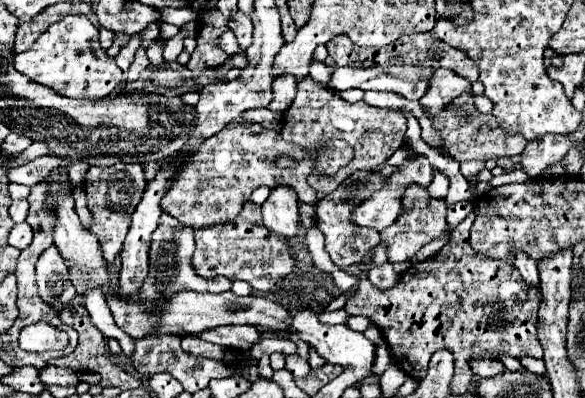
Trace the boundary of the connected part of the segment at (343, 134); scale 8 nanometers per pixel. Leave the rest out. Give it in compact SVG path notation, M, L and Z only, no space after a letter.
M305 77L299 83L295 101L283 113L281 137L285 141L293 141L293 143L297 143L301 147L309 147L315 141L321 141L321 139L327 139L327 137L335 137L335 139L347 141L355 149L355 159L347 167L343 167L337 175L325 177L325 179L315 177L315 175L309 177L309 185L313 185L313 189L317 193L325 193L327 195L345 177L349 177L353 171L375 169L383 161L387 161L405 143L405 129L407 129L407 121L405 121L403 113L391 111L391 109L381 109L381 107L371 107L365 101L347 103L335 91L331 91L329 87L313 81L311 77Z

